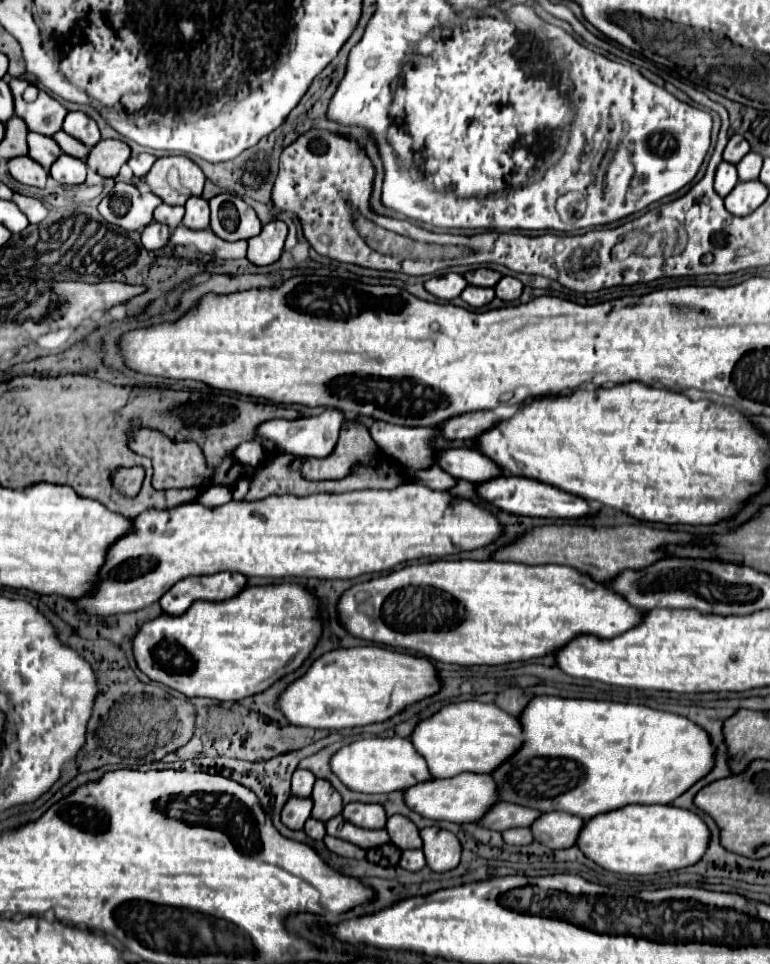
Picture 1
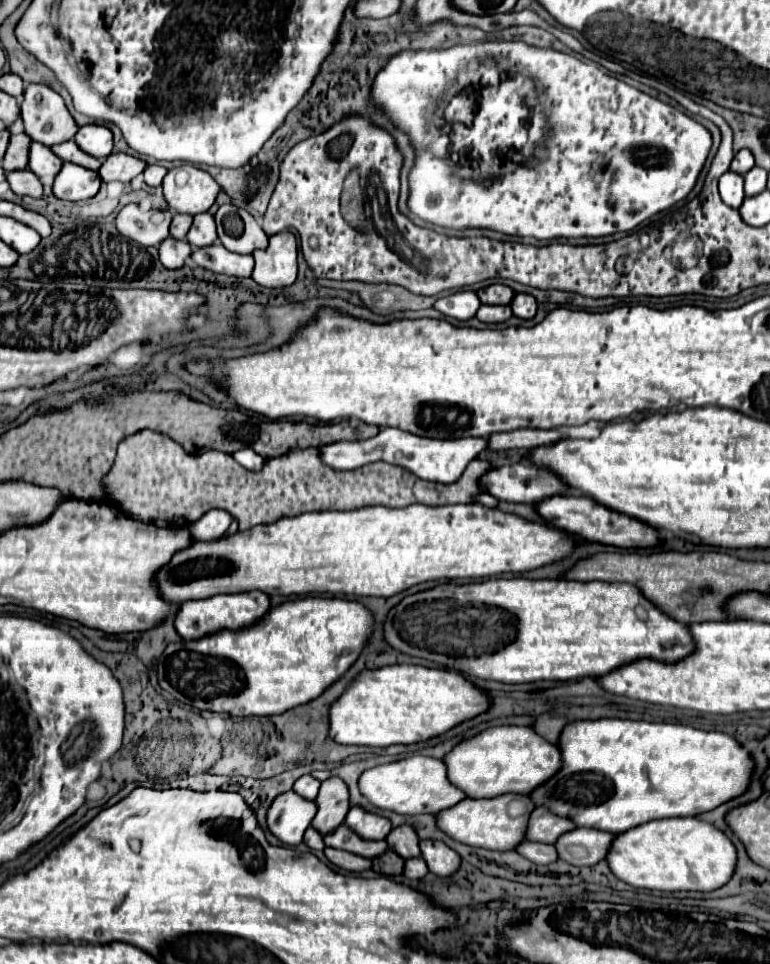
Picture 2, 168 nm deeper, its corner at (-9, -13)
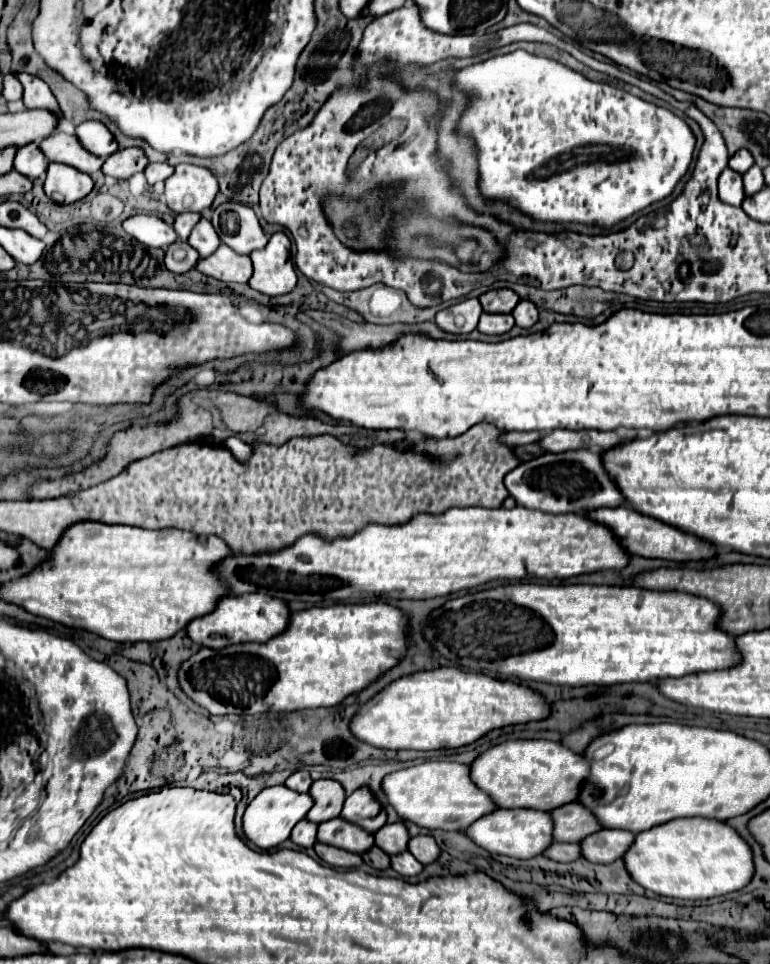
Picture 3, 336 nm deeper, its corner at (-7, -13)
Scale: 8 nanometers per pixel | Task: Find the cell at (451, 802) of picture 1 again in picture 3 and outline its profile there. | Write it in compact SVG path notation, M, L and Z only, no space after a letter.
M498 808L494 814L488 814L480 820L476 820L466 834L484 850L488 852L496 852L496 854L504 854L504 856L512 856L512 858L534 858L540 856L550 844L552 844L552 816L546 812L538 812L538 810L504 810Z

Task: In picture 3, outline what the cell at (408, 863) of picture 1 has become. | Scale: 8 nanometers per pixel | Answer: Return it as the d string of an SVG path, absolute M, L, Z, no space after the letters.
M402 852L402 854L394 854L390 858L390 866L400 874L400 876L418 876L422 872L422 864L410 854L410 852Z

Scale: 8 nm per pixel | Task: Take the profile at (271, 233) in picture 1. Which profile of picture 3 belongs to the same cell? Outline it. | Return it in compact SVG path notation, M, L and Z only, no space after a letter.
M276 232L266 248L250 254L254 274L250 286L266 296L288 294L296 286L296 268L290 258L290 240L284 232Z

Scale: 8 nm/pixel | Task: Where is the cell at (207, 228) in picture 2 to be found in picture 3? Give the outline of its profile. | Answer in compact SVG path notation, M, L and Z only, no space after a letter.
M202 218L202 220L194 226L194 230L192 230L190 238L188 238L188 244L198 250L200 258L208 258L208 256L214 254L214 250L220 246L220 238L218 238L216 230L212 228L212 224L210 224L206 218Z

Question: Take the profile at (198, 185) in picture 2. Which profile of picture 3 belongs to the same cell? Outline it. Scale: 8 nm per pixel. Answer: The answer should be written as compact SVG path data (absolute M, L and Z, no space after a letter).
M178 164L166 180L166 204L172 212L202 212L210 208L218 194L218 182L208 168Z

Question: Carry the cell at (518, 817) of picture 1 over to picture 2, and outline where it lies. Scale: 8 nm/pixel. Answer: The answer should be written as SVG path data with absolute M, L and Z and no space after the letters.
M534 810L528 820L526 840L554 844L560 834L564 834L572 828L576 828L576 826L568 818L554 818L554 814L546 814L546 810Z

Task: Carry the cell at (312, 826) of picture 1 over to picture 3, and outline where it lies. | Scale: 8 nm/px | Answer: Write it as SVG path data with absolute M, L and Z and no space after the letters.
M300 820L300 822L294 826L294 830L292 830L292 834L290 834L290 840L292 840L294 844L298 844L300 848L312 848L314 842L316 842L316 830L318 830L316 824L312 824L312 822L308 822L308 820Z

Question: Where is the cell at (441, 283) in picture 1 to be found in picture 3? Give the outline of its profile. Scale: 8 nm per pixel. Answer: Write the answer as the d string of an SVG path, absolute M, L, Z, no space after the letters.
M468 298L464 302L458 302L446 310L440 310L436 314L436 324L440 330L450 334L470 334L480 320L482 306L478 298Z

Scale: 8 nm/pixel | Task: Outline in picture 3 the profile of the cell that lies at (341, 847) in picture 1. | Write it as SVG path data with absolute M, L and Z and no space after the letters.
M316 842L314 852L318 854L320 860L324 860L326 864L330 864L334 868L360 868L362 866L362 858L358 854L342 850L342 848L336 848L336 846Z

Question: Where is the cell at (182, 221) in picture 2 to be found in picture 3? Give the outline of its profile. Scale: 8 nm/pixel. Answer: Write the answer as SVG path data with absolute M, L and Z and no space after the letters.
M184 212L184 214L178 214L176 220L174 220L174 230L176 230L176 234L178 234L182 240L186 240L186 238L190 236L192 228L198 224L200 218L202 218L202 216L200 216L198 212Z

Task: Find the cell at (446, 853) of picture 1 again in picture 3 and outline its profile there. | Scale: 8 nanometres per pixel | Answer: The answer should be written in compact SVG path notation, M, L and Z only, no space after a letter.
M416 836L416 838L410 838L408 852L414 858L420 858L420 864L430 864L438 858L440 848L432 836Z

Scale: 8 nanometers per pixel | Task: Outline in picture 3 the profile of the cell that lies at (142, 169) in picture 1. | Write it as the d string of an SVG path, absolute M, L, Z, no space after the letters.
M154 162L154 164L146 166L144 174L148 178L148 184L156 184L156 182L162 182L162 180L170 178L174 174L174 168L166 162Z

